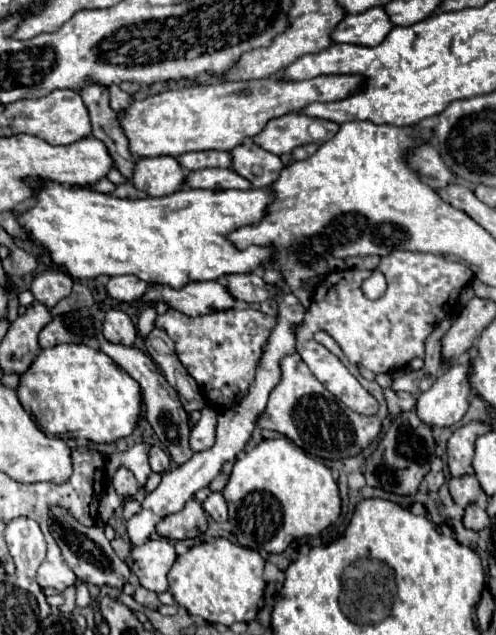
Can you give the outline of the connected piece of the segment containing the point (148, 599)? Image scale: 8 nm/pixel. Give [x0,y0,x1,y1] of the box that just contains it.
[133,586,161,610]

